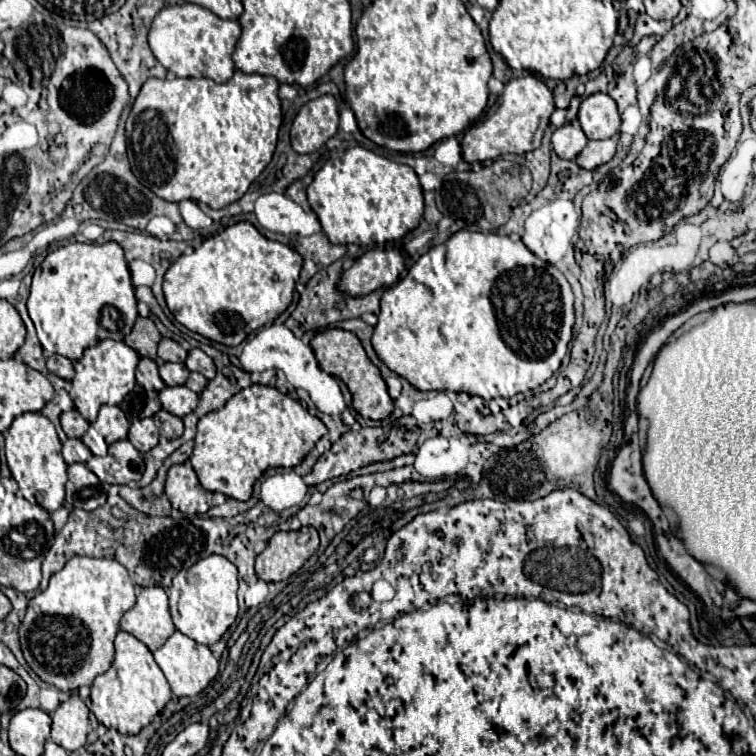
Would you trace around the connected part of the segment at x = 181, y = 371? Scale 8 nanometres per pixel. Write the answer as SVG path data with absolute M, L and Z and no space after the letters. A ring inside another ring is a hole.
M163 362L159 366L159 374L167 386L179 386L189 378L189 370L185 364L171 364L171 362Z

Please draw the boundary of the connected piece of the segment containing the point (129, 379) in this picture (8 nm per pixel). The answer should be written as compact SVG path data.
M101 340L97 346L91 346L83 352L83 358L75 362L75 378L71 380L71 398L75 408L87 422L97 418L97 412L103 404L121 404L121 400L135 388L135 366L139 354L117 340Z

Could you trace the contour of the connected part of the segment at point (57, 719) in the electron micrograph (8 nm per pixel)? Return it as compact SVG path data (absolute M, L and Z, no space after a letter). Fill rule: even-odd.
M71 692L71 696L61 702L53 714L51 740L63 746L67 752L73 752L87 742L89 730L89 708L77 692Z

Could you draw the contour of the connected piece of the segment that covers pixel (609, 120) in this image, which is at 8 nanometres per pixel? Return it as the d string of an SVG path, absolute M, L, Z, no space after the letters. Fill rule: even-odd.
M605 92L587 96L579 106L577 118L589 140L613 138L619 134L619 128L621 128L617 102Z

